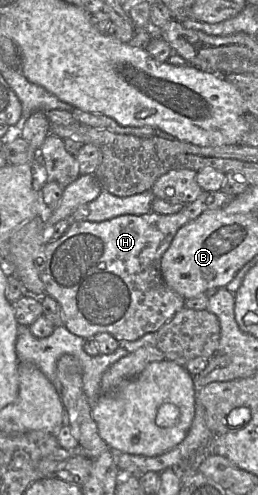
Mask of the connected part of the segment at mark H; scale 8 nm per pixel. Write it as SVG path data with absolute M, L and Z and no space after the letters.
M203 190L195 201L176 214L149 212L144 215L122 215L102 222L72 220L59 239L45 245L44 264L39 267L45 294L59 303L64 326L83 339L92 339L98 333L109 333L118 341L135 341L147 333L156 333L185 307L185 299L163 280L160 268L162 256L182 226L206 211L225 206L234 197L221 190Z

